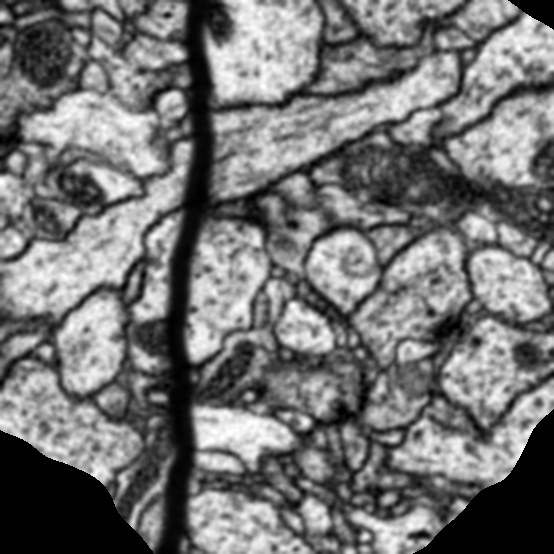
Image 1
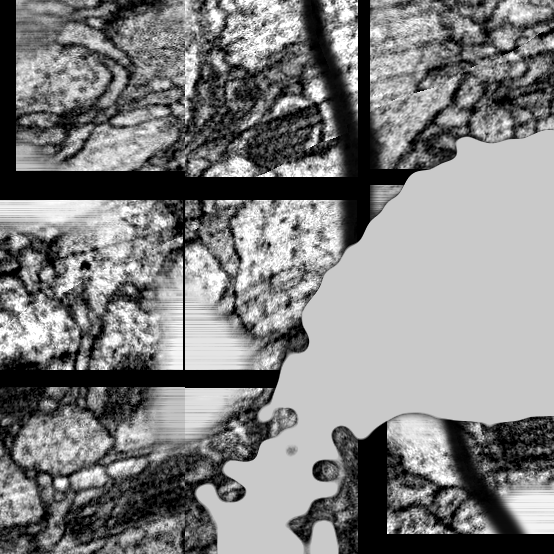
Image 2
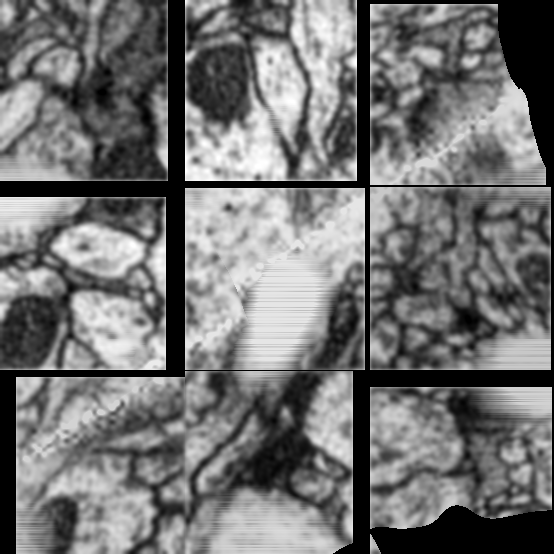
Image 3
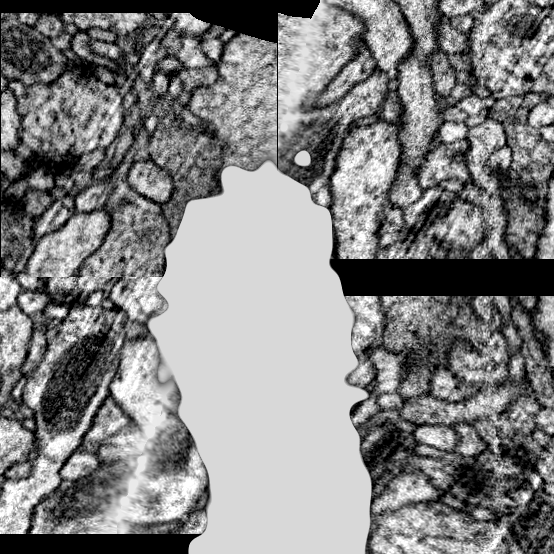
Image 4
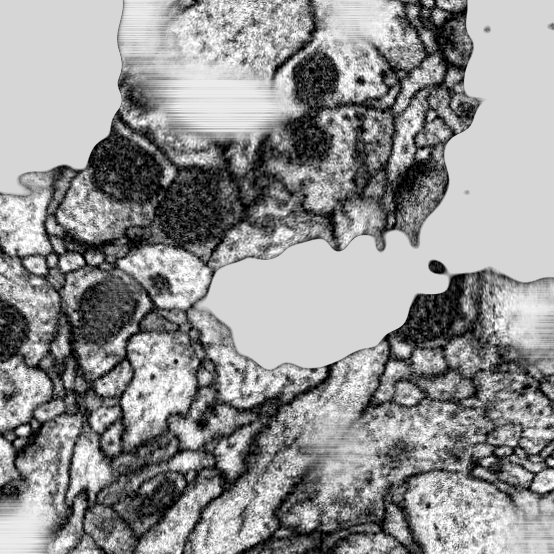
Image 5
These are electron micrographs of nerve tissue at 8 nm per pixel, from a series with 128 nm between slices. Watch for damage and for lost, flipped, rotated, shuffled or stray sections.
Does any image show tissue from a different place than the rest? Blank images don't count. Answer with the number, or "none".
none

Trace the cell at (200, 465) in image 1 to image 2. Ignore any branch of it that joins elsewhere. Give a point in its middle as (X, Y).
(130, 117)

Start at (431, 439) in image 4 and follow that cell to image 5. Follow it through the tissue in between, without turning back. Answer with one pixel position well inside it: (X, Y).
(409, 395)

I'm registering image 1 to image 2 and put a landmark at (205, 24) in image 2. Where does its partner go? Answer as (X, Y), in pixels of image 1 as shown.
(141, 474)

